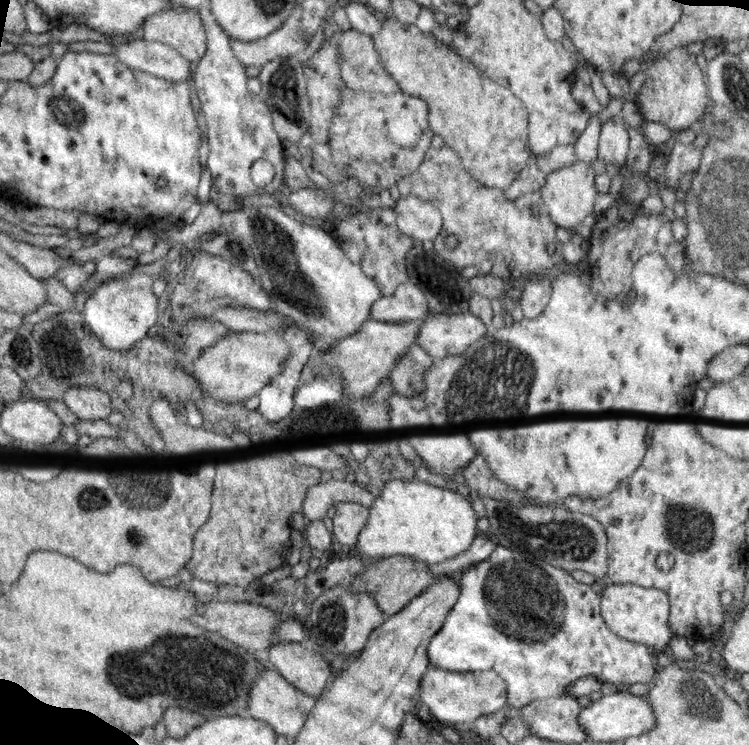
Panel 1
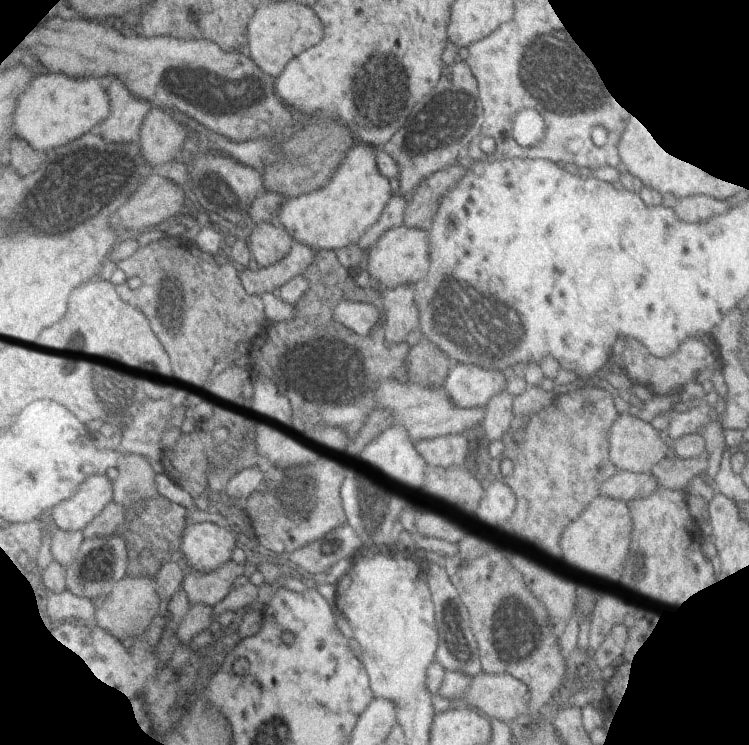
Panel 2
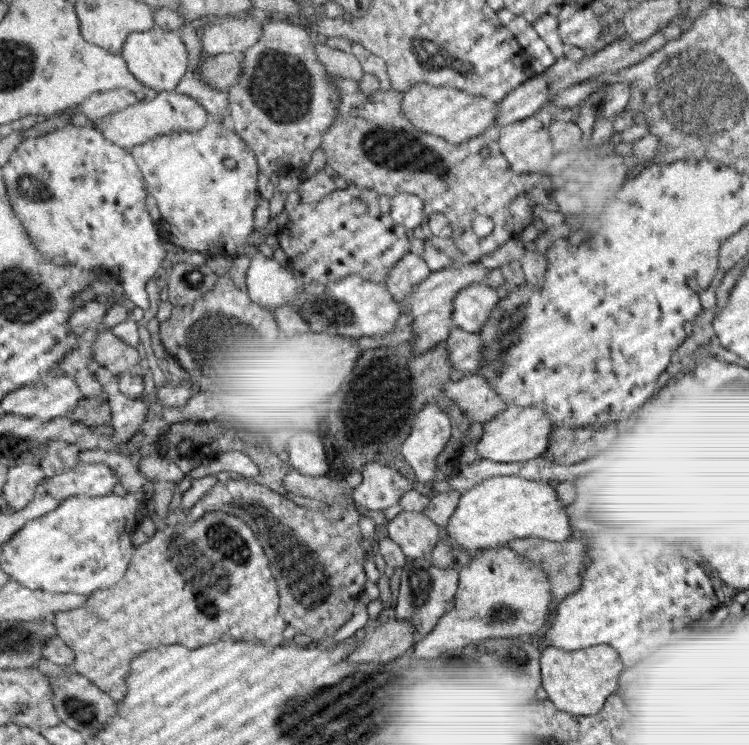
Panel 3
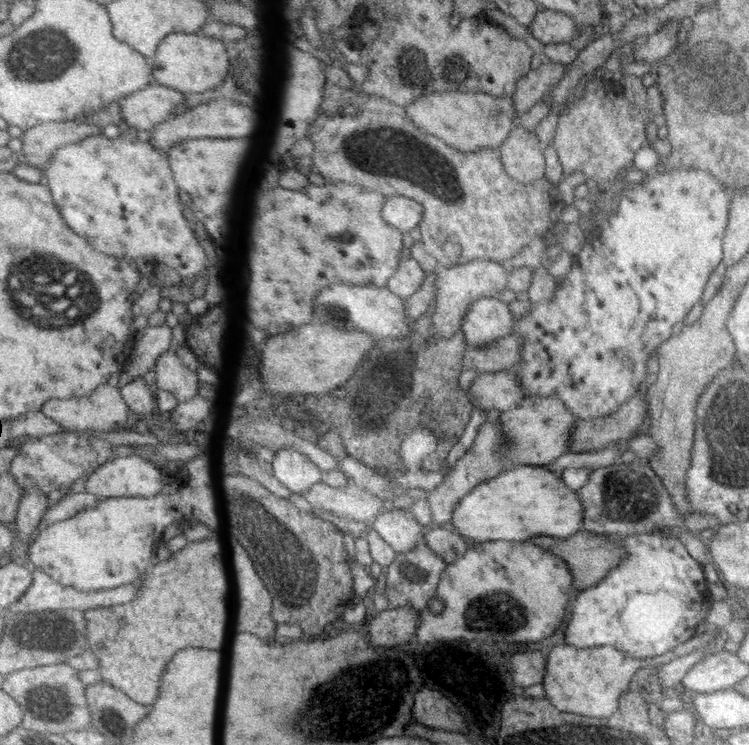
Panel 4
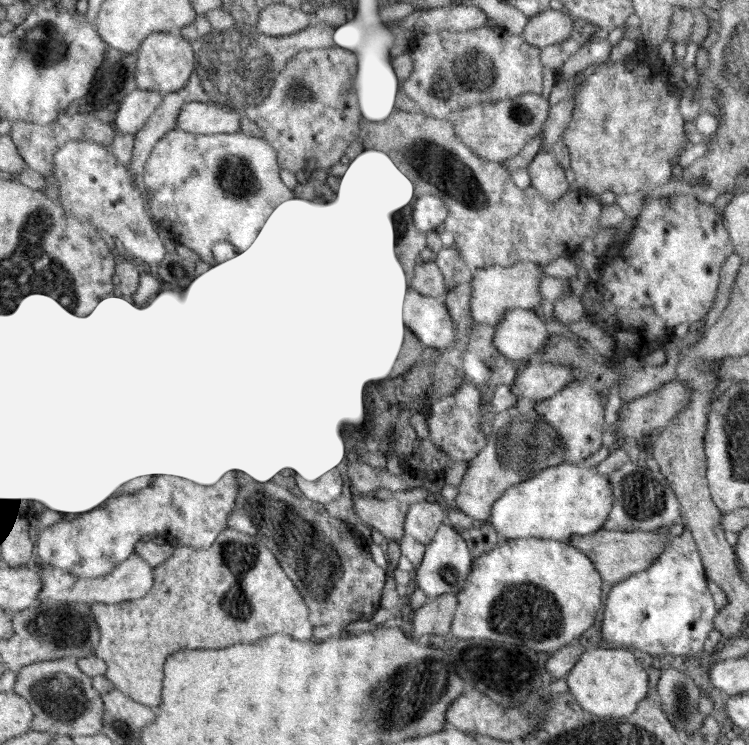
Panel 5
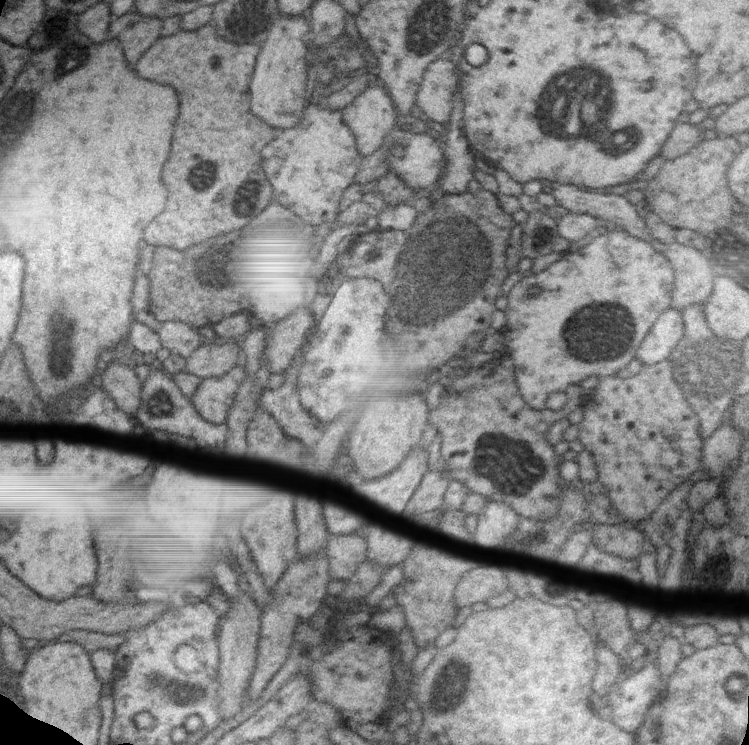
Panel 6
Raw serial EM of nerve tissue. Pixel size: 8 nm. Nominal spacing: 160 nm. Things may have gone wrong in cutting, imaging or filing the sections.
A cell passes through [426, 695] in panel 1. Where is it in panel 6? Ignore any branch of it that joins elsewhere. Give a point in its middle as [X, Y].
[1, 461]

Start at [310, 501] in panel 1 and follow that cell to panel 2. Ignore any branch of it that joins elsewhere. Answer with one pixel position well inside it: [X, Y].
[295, 263]

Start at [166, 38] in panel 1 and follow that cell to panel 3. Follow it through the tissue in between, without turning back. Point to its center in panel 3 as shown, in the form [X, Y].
[105, 104]

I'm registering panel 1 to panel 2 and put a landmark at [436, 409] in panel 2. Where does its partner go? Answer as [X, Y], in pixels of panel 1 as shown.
[427, 342]

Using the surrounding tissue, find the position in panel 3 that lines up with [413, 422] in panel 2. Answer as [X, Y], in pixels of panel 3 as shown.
[386, 318]

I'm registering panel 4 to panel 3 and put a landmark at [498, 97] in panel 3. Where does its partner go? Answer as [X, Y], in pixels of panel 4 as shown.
[484, 96]

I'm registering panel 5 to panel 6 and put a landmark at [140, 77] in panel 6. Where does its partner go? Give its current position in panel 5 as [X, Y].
[181, 701]

